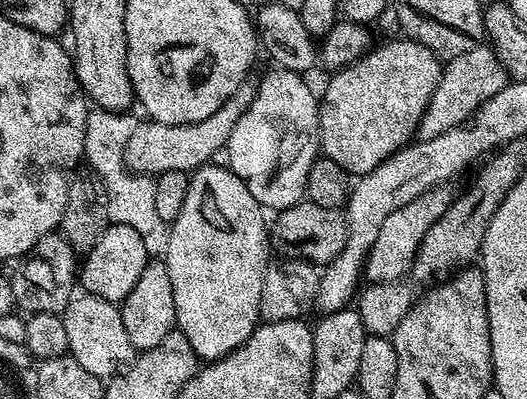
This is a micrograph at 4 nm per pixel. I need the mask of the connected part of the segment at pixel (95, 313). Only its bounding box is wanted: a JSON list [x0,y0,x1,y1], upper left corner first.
[61,294,137,377]

